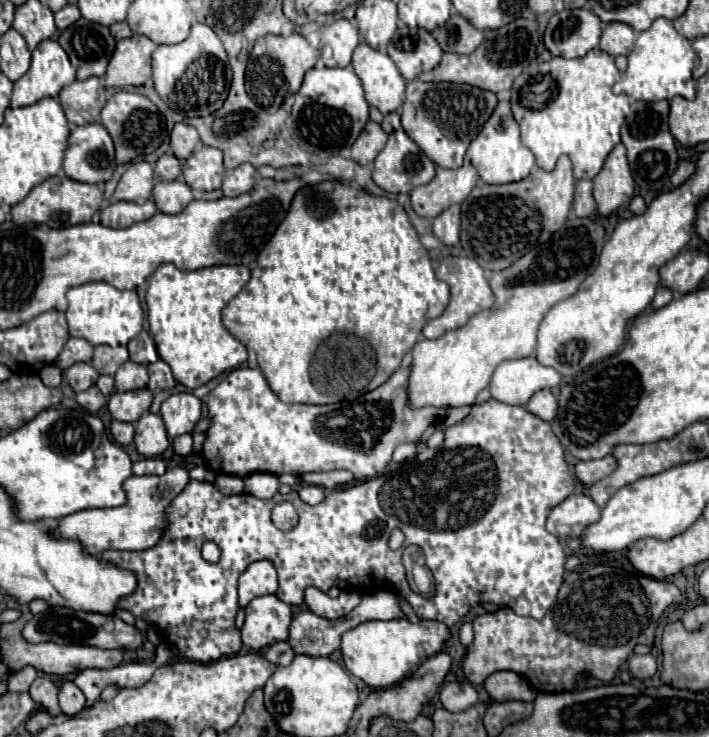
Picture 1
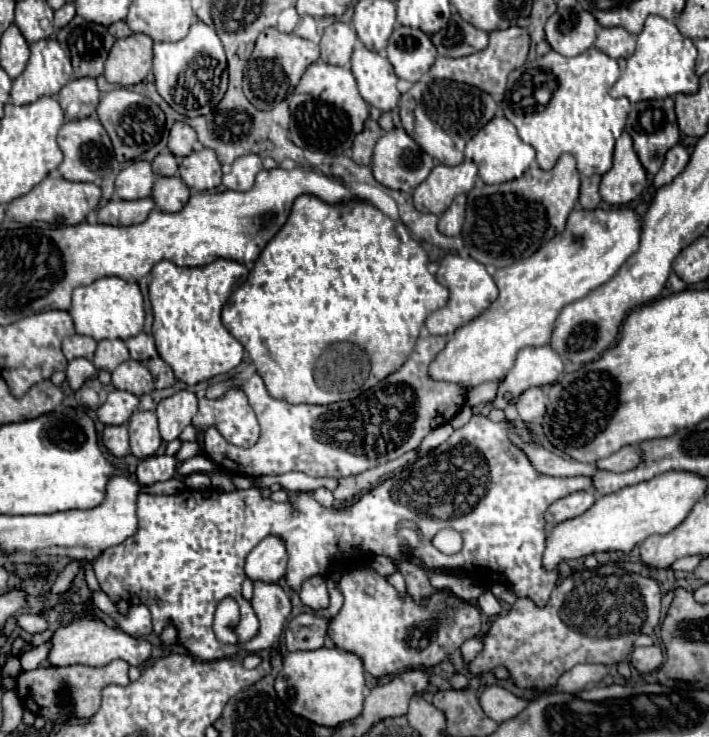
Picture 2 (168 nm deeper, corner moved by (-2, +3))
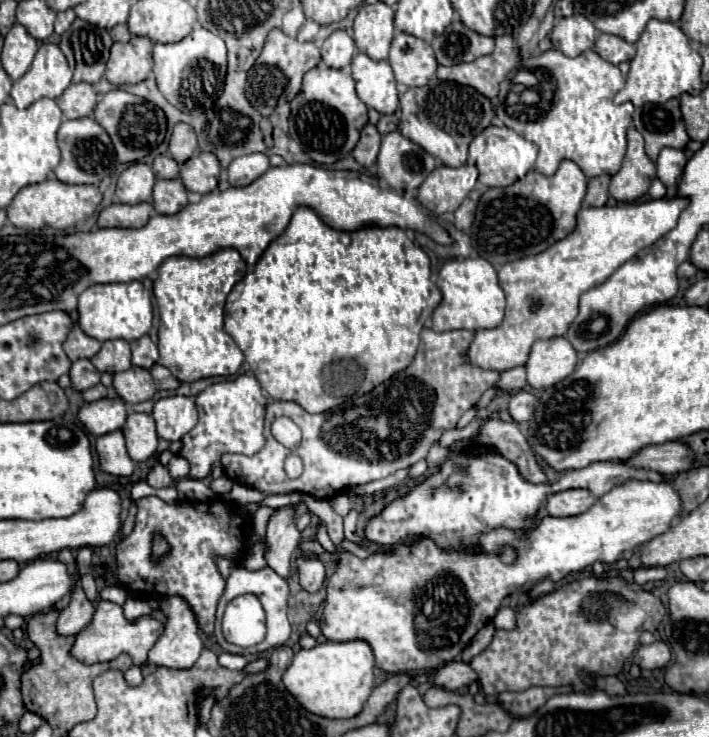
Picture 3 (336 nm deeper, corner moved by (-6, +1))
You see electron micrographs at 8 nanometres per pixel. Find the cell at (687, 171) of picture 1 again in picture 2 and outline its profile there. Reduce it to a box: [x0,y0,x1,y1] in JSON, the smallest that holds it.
[654,144,690,188]

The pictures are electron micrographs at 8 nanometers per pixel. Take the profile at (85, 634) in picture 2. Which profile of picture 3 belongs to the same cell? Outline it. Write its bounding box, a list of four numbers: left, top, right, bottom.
[72,600,164,666]

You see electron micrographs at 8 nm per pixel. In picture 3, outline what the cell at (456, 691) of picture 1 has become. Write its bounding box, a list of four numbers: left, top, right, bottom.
[434,662,476,690]

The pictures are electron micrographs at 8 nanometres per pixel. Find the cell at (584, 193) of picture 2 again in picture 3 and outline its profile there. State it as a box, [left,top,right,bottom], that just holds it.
[586,174,610,206]

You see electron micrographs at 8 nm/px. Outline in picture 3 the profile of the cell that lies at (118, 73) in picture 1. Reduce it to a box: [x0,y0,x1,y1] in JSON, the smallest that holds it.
[104,36,152,86]

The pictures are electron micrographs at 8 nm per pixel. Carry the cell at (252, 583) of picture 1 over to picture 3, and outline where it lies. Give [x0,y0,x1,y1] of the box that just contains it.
[266,506,300,578]

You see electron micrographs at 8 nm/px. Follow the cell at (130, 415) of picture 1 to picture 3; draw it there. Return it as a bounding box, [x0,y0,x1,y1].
[78,398,126,436]

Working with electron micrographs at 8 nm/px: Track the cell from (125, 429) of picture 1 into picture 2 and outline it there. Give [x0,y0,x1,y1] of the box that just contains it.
[102,426,128,456]

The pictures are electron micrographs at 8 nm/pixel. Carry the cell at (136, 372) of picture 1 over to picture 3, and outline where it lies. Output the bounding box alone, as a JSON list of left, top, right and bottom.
[114,366,156,402]

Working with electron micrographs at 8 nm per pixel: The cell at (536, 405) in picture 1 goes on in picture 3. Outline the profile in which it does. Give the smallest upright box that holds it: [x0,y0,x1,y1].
[508,390,536,422]

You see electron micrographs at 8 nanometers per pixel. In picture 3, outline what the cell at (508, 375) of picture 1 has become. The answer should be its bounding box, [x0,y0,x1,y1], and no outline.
[526,336,578,388]

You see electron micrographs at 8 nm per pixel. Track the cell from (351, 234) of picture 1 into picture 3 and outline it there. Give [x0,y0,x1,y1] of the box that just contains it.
[224,208,442,412]

